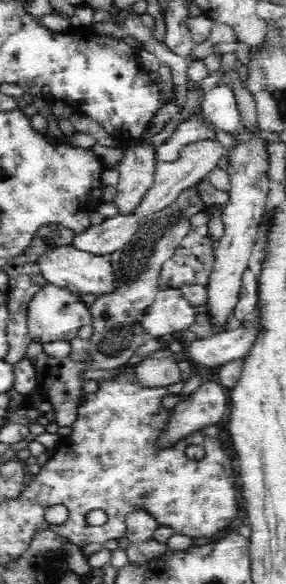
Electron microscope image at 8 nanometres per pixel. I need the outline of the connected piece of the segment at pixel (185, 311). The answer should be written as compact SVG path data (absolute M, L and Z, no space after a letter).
M167 288L167 290L160 290L156 295L155 302L148 306L143 314L143 318L138 321L141 329L145 330L148 337L160 337L175 332L181 332L189 329L195 322L195 310L190 305L188 300L181 297L181 292L177 289Z

